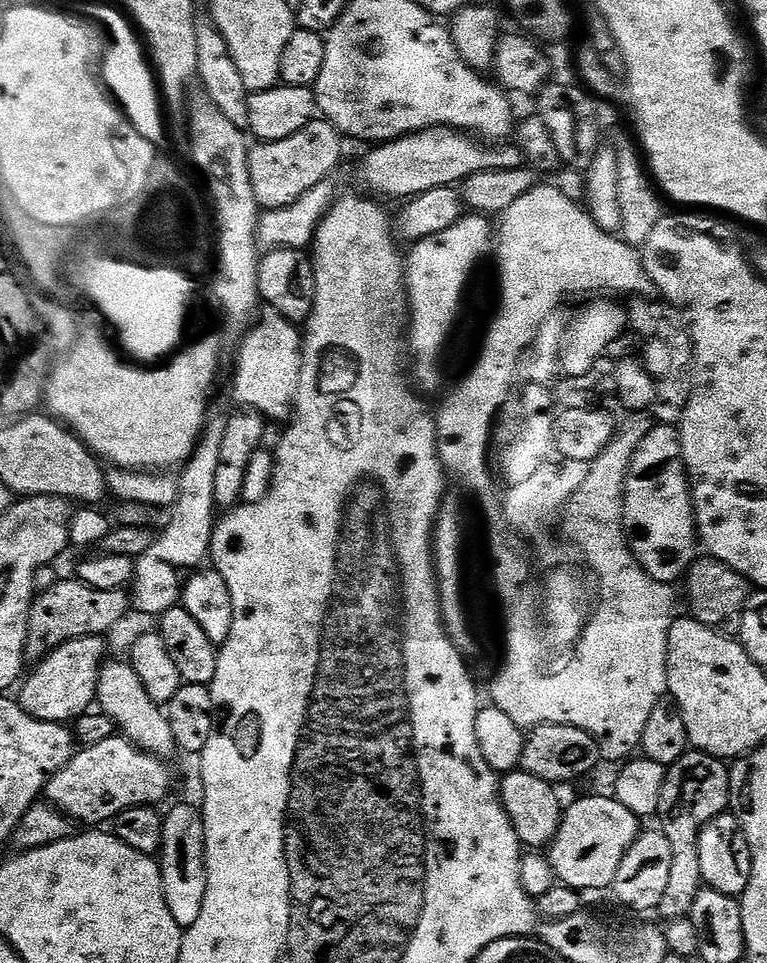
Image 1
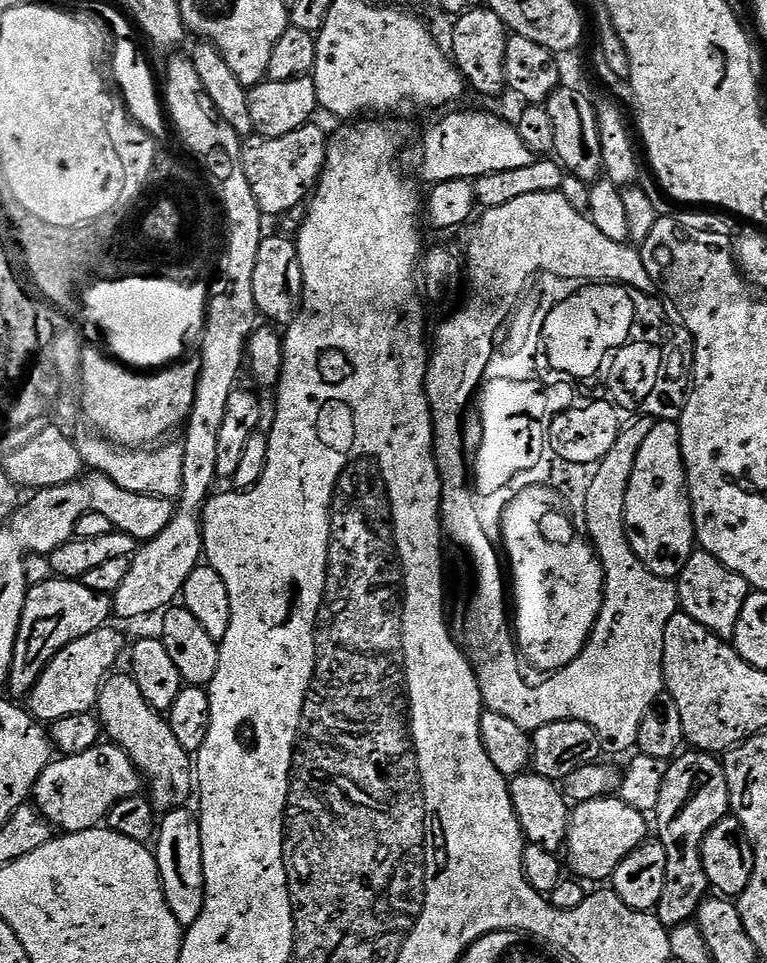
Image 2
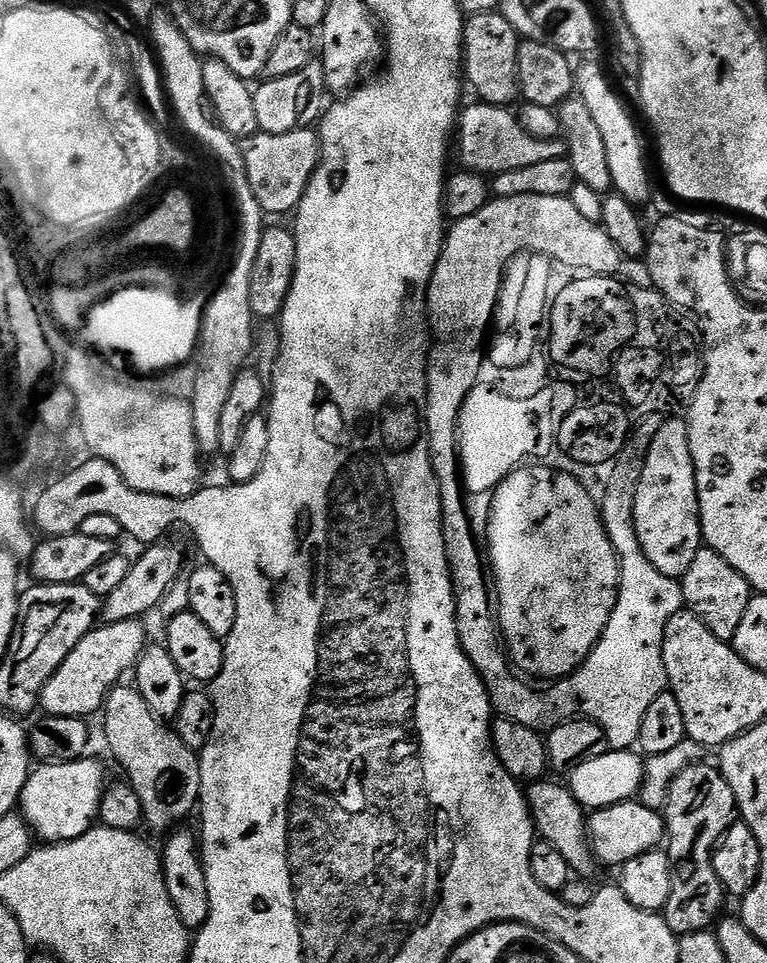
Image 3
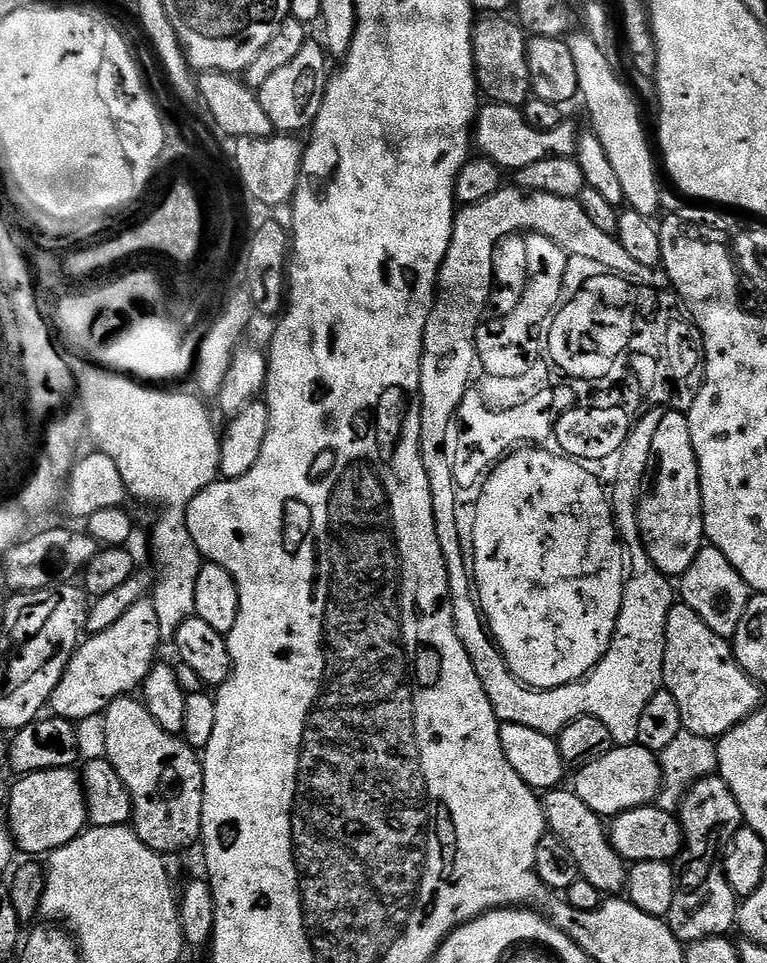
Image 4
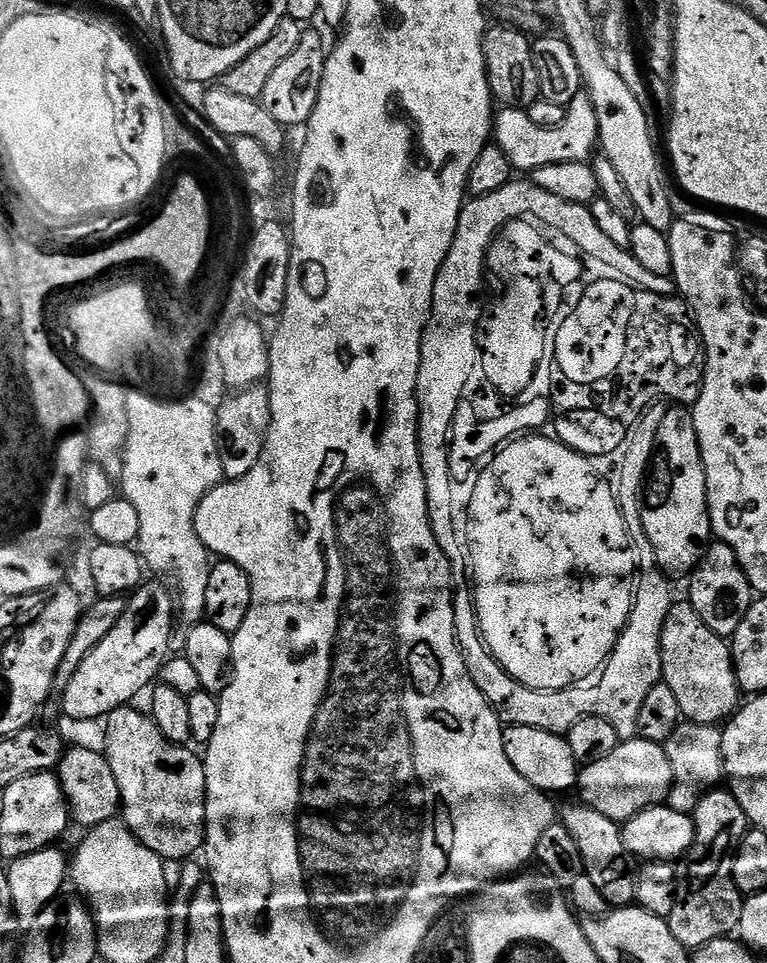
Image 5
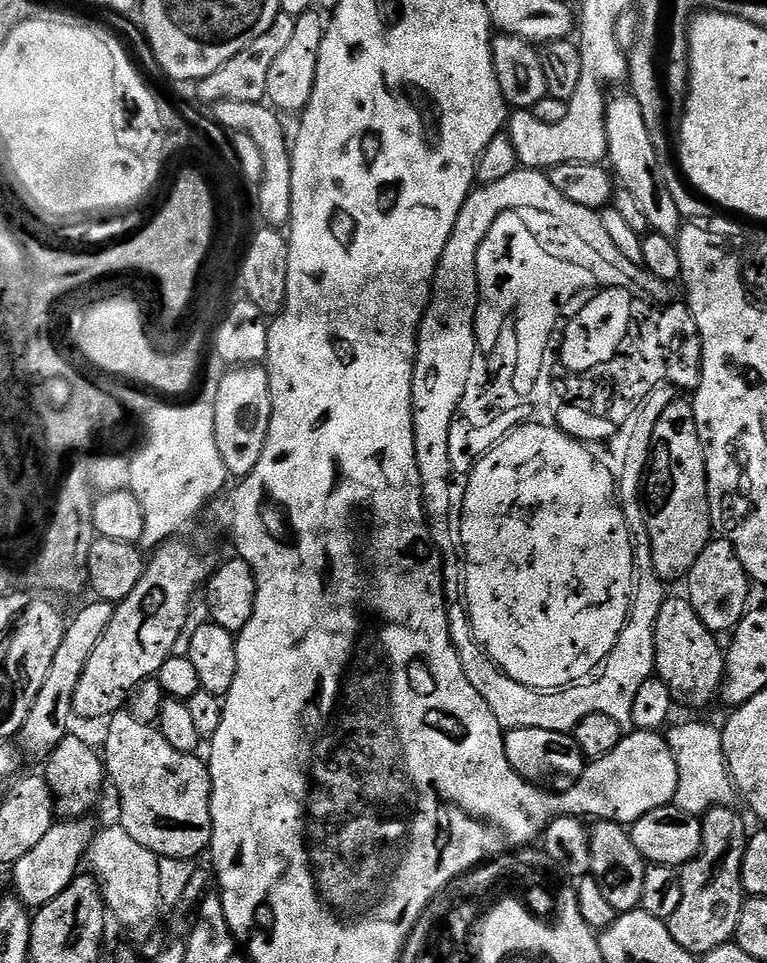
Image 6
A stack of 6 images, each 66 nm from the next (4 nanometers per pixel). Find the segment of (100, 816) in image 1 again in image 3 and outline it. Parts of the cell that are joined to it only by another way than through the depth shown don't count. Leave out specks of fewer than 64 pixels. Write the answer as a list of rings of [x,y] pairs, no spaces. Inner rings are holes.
[[[92,759],[71,760],[65,764],[44,762],[29,771],[26,786],[22,786],[18,811],[32,827],[32,835],[37,841],[61,844],[82,838],[82,834],[99,821],[106,783],[103,766]]]

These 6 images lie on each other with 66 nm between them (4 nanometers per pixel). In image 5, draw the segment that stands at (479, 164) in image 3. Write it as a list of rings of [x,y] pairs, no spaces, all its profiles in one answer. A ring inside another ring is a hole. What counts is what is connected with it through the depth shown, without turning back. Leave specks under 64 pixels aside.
[[[586,94],[576,96],[574,102],[568,104],[559,126],[534,126],[523,108],[501,107],[494,116],[494,142],[502,154],[510,158],[517,173],[530,174],[538,170],[538,166],[554,166],[554,162],[591,161],[597,151],[599,138],[598,114],[592,99]]]

